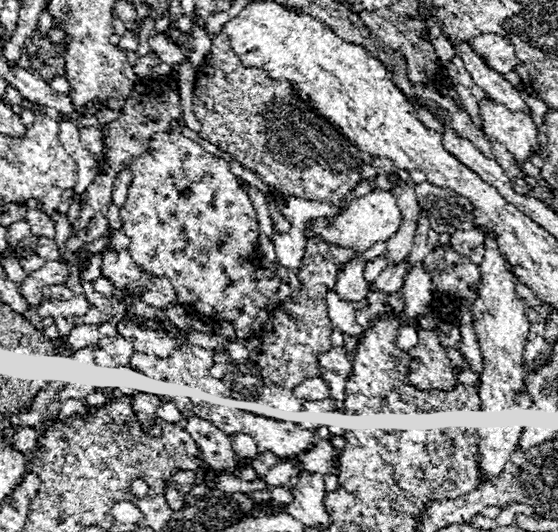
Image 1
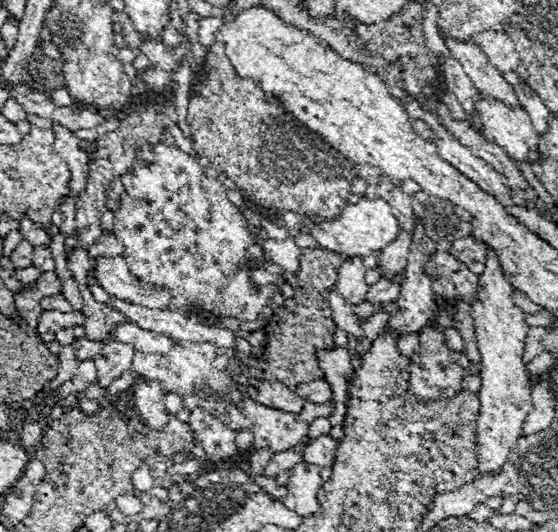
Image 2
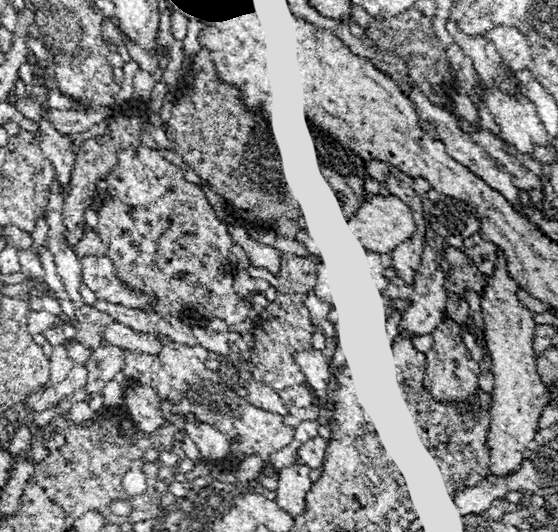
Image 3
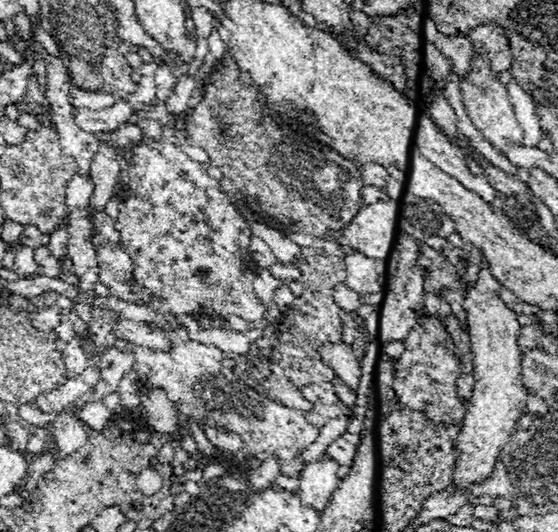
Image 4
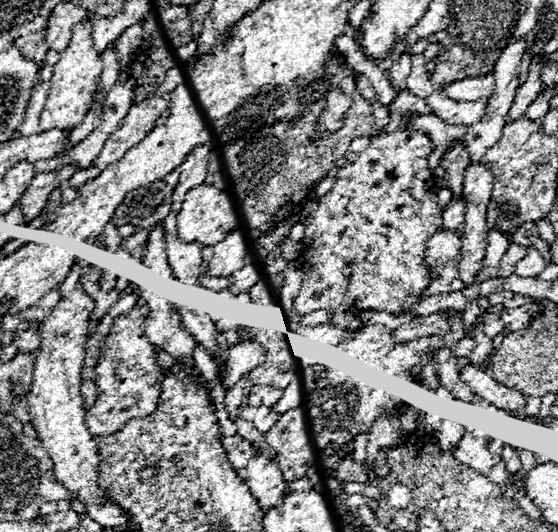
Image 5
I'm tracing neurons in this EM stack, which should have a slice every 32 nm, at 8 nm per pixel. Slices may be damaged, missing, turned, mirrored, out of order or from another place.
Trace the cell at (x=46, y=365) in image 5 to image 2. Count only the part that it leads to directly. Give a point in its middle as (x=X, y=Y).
(x=505, y=399)

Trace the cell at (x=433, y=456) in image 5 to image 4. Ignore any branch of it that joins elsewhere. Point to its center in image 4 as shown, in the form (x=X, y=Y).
(x=104, y=473)

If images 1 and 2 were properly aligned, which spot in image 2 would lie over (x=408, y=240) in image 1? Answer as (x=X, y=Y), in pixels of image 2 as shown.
(x=405, y=247)

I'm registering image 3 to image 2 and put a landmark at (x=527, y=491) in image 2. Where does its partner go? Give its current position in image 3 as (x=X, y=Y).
(x=545, y=486)

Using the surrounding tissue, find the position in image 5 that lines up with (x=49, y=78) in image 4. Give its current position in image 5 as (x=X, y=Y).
(x=517, y=67)

